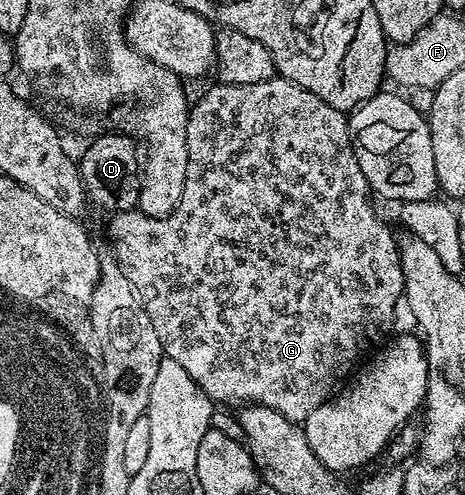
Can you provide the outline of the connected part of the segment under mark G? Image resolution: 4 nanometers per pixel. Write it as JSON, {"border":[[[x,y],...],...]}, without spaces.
{"border":[[[275,76],[275,77],[272,77],[272,78],[269,78],[269,79],[268,79],[268,80],[264,80],[264,81],[263,81],[263,82],[261,82],[261,83],[260,83],[260,84],[228,84],[228,83],[227,83],[227,82],[222,82],[222,83],[221,83],[221,84],[217,84],[217,85],[218,85],[218,86],[214,86],[214,87],[212,87],[212,88],[211,88],[211,90],[206,90],[206,91],[204,91],[204,92],[203,92],[203,94],[202,94],[202,95],[200,95],[200,96],[199,96],[199,98],[198,98],[198,103],[196,103],[196,104],[195,104],[195,103],[193,103],[193,105],[191,105],[191,106],[190,106],[190,119],[189,119],[189,120],[188,120],[188,121],[186,121],[186,143],[187,143],[187,144],[188,144],[188,172],[187,172],[187,173],[186,173],[186,179],[185,179],[185,180],[184,180],[184,192],[183,192],[183,193],[182,193],[182,195],[181,195],[181,196],[180,196],[180,204],[176,204],[176,208],[175,208],[175,209],[174,209],[174,210],[173,210],[173,212],[172,212],[172,213],[170,213],[170,215],[169,215],[169,216],[168,216],[168,217],[167,217],[167,218],[153,218],[153,217],[152,217],[152,216],[148,216],[148,215],[147,215],[147,214],[143,214],[143,213],[139,213],[139,214],[138,214],[138,215],[137,215],[137,217],[138,217],[138,227],[136,227],[136,228],[135,228],[135,230],[134,230],[134,234],[135,234],[135,236],[136,236],[136,237],[138,237],[138,238],[150,238],[150,246],[141,246],[141,244],[140,244],[140,243],[138,243],[138,242],[130,242],[130,241],[132,241],[132,240],[133,240],[133,238],[134,238],[134,234],[133,234],[133,232],[132,232],[132,231],[130,231],[130,226],[129,226],[129,222],[130,222],[130,221],[132,221],[132,220],[133,220],[133,218],[134,218],[134,216],[136,216],[136,214],[135,214],[135,211],[134,211],[134,210],[120,210],[120,211],[117,211],[117,213],[115,213],[115,214],[114,214],[114,215],[113,215],[113,217],[111,217],[111,218],[114,218],[114,219],[112,219],[112,220],[111,220],[111,222],[110,222],[110,246],[111,246],[111,247],[110,247],[110,246],[109,246],[109,249],[110,249],[110,250],[111,250],[111,251],[112,251],[112,253],[113,253],[113,255],[114,255],[114,259],[115,259],[115,260],[117,260],[117,261],[118,261],[118,263],[119,263],[119,264],[120,264],[120,268],[124,268],[124,276],[128,276],[128,280],[132,280],[132,288],[136,288],[136,292],[137,292],[137,293],[138,293],[138,299],[139,299],[139,300],[141,300],[141,301],[142,301],[142,302],[145,302],[145,303],[149,303],[149,302],[150,302],[150,301],[151,301],[151,299],[150,299],[150,298],[162,298],[162,306],[153,306],[153,304],[150,304],[150,305],[147,305],[147,307],[146,307],[146,311],[147,311],[147,312],[148,312],[148,320],[152,320],[152,328],[156,328],[156,336],[160,336],[160,344],[161,344],[161,345],[162,345],[162,353],[163,353],[163,355],[165,355],[165,357],[168,357],[168,358],[171,358],[171,359],[172,359],[172,360],[176,360],[176,364],[180,364],[180,368],[184,368],[184,372],[188,372],[188,376],[189,376],[189,377],[190,377],[190,379],[191,379],[191,380],[193,380],[193,381],[194,381],[194,382],[195,382],[195,383],[196,383],[196,384],[197,384],[197,385],[198,385],[198,387],[199,387],[199,388],[201,388],[201,390],[203,390],[203,392],[204,392],[204,393],[205,393],[205,394],[207,394],[207,396],[209,396],[209,398],[210,398],[210,401],[211,401],[211,402],[213,402],[213,403],[215,403],[215,404],[225,404],[225,405],[226,405],[226,406],[227,406],[227,407],[230,407],[230,408],[238,408],[238,407],[241,407],[241,406],[242,406],[242,405],[243,405],[243,404],[253,404],[253,405],[255,405],[255,406],[263,406],[263,407],[264,407],[264,408],[270,408],[270,409],[272,409],[272,410],[275,410],[275,411],[276,411],[276,412],[278,412],[278,413],[279,413],[279,414],[280,414],[280,416],[284,416],[284,417],[285,417],[285,418],[286,418],[286,419],[287,419],[287,420],[288,420],[288,421],[289,421],[289,422],[296,422],[296,423],[299,423],[299,424],[302,424],[302,423],[305,423],[305,420],[306,420],[306,418],[307,418],[307,417],[308,417],[308,416],[312,416],[312,412],[316,412],[316,408],[320,408],[320,404],[324,404],[324,403],[325,403],[325,402],[329,402],[329,401],[330,401],[330,399],[331,399],[331,398],[333,398],[333,397],[334,397],[334,395],[335,395],[335,393],[336,393],[336,391],[337,391],[337,390],[338,390],[338,389],[339,389],[339,387],[341,387],[341,386],[338,386],[338,385],[340,385],[340,384],[341,384],[341,382],[342,382],[342,381],[344,381],[344,382],[343,382],[343,383],[345,383],[345,382],[346,382],[346,381],[347,381],[347,379],[349,379],[349,378],[350,378],[350,377],[351,377],[351,374],[352,374],[352,371],[353,371],[353,370],[354,370],[354,369],[355,369],[355,367],[357,367],[357,366],[358,366],[358,365],[359,365],[359,362],[358,362],[358,358],[362,358],[362,357],[363,357],[363,358],[362,358],[362,359],[365,359],[365,358],[366,358],[366,357],[367,357],[367,355],[369,355],[369,354],[370,354],[370,353],[371,353],[371,352],[374,352],[374,351],[377,351],[377,350],[378,350],[378,349],[379,349],[379,347],[381,347],[381,346],[382,346],[382,345],[383,345],[383,343],[385,343],[385,342],[386,342],[386,341],[387,341],[387,338],[388,338],[388,335],[389,335],[389,334],[390,334],[390,333],[391,333],[391,331],[390,331],[390,332],[389,332],[389,330],[390,330],[390,329],[392,329],[392,328],[393,328],[393,326],[394,326],[394,313],[396,313],[396,312],[397,312],[397,310],[398,310],[398,302],[399,302],[399,306],[400,306],[400,303],[401,303],[401,302],[402,302],[402,301],[403,301],[403,298],[404,298],[404,287],[405,287],[405,285],[406,285],[406,281],[405,281],[405,280],[404,280],[404,276],[403,276],[403,275],[402,275],[402,265],[401,265],[401,264],[400,264],[400,256],[399,256],[399,255],[398,255],[398,238],[397,238],[397,237],[396,237],[396,234],[393,234],[393,232],[392,232],[392,231],[390,231],[390,230],[389,230],[389,228],[388,228],[388,227],[386,227],[386,222],[385,222],[385,220],[384,220],[384,219],[382,219],[382,218],[381,218],[381,216],[380,216],[380,215],[378,215],[378,214],[377,214],[377,212],[376,212],[376,211],[374,211],[374,206],[373,206],[373,204],[372,204],[372,203],[370,203],[370,198],[371,198],[371,199],[372,199],[372,191],[371,191],[371,188],[370,188],[370,185],[368,185],[368,184],[367,184],[367,182],[366,182],[366,177],[365,177],[365,176],[364,176],[364,172],[360,172],[360,164],[359,164],[359,163],[358,163],[358,161],[357,161],[357,160],[356,160],[356,152],[355,152],[355,151],[354,151],[354,145],[353,145],[353,144],[352,144],[352,140],[351,140],[351,139],[350,139],[350,124],[349,124],[349,121],[348,121],[348,118],[347,118],[347,115],[346,115],[346,114],[345,114],[345,113],[343,113],[343,111],[341,111],[341,110],[337,110],[337,109],[336,109],[336,108],[332,108],[332,104],[324,104],[324,100],[320,100],[320,96],[312,96],[312,92],[308,92],[308,91],[307,91],[307,90],[305,90],[305,89],[304,89],[304,88],[300,88],[300,87],[299,87],[299,86],[297,86],[297,85],[296,85],[296,84],[292,84],[292,83],[291,83],[291,82],[289,82],[289,81],[288,81],[288,80],[287,80],[287,79],[286,79],[286,78],[284,78],[284,77],[281,77],[281,76]]]}

